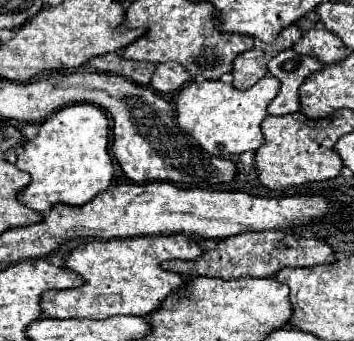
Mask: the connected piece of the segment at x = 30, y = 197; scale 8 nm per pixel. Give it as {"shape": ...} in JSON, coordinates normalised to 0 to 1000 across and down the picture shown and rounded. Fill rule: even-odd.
{"shape":[[[189,308],[150,331],[110,378],[105,402],[65,425],[65,449],[48,455],[48,490],[88,513],[88,531],[48,584],[93,619],[127,625],[155,595],[234,601],[274,566],[297,560],[319,519],[319,478],[302,443],[308,425],[308,349],[302,337],[251,308]]]}

